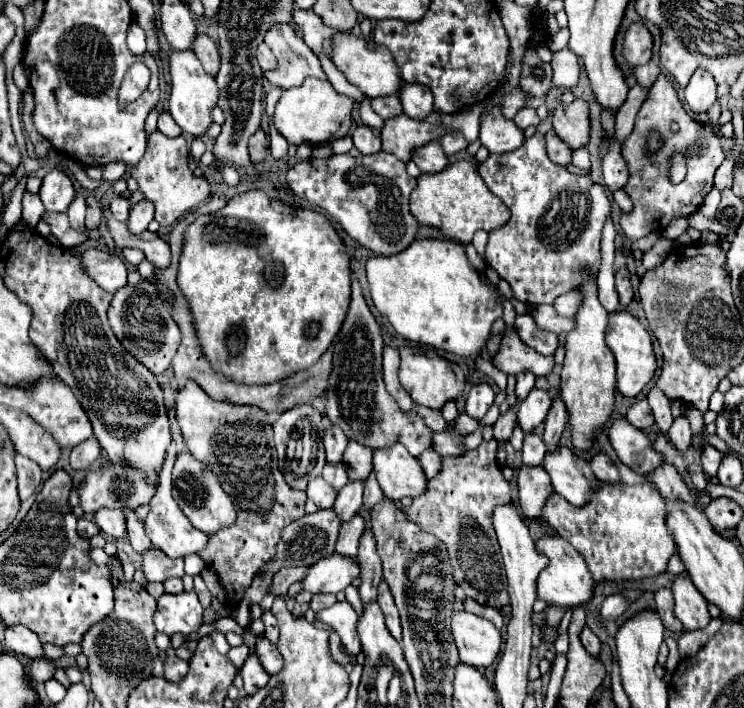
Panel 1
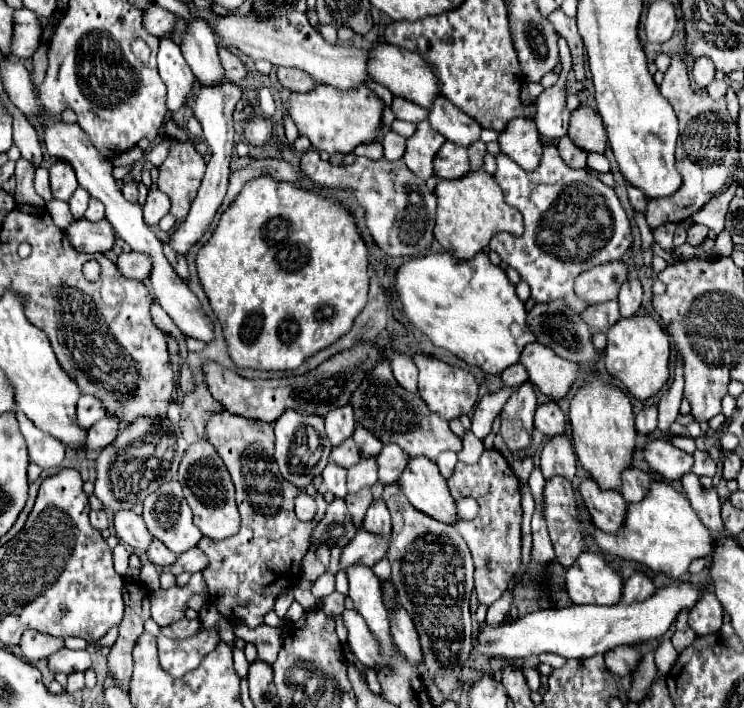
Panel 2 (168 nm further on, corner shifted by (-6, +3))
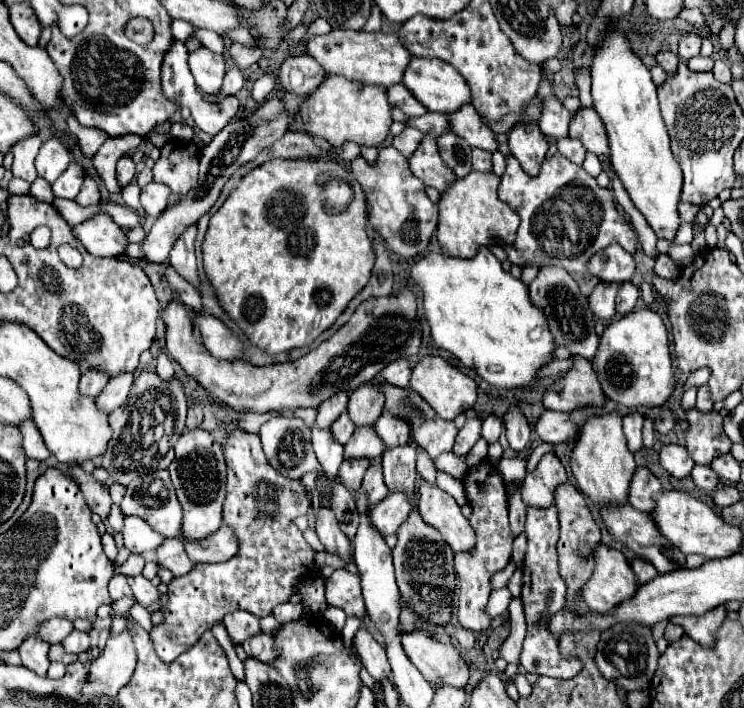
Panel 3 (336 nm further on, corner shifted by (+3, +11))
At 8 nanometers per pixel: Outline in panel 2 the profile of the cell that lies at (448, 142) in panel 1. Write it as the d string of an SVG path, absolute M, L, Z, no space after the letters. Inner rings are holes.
M478 140L478 142L474 142L474 144L468 146L468 158L470 158L472 170L482 168L482 156L484 156L484 152L486 152L486 144L482 140Z

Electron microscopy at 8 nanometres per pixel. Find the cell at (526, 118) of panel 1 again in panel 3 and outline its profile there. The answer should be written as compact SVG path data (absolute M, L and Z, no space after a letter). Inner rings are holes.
M543 76L537 94L543 98L543 114L541 114L541 120L539 120L541 132L543 132L547 138L567 136L567 134L569 134L569 124L571 124L573 114L557 100L557 96L555 96L555 92L553 92L553 86L551 86L551 82L547 80L547 76Z

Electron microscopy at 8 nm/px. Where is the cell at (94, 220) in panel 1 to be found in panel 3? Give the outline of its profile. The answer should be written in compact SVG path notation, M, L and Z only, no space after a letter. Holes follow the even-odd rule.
M87 176L85 182L83 182L83 186L81 186L81 192L79 192L77 198L75 198L75 202L81 204L81 206L93 206L93 204L97 204L99 200L101 200L101 190L99 190L97 178Z

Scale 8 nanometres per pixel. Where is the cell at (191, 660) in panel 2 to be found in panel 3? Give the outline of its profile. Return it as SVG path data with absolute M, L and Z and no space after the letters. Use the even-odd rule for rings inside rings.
M237 428L225 438L223 452L227 460L223 524L231 526L239 538L239 552L227 562L197 564L189 574L169 582L163 622L151 630L153 646L163 662L173 662L189 650L225 614L245 610L259 618L269 616L277 604L289 602L289 596L299 590L301 578L321 576L321 570L315 568L317 552L295 526L295 518L309 508L301 482L273 470L255 434Z

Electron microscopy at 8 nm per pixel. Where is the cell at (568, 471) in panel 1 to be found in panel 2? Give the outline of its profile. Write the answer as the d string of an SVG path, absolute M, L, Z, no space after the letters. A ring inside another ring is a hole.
M592 476L588 480L582 480L580 488L580 498L592 518L592 522L604 530L604 532L614 532L616 528L622 526L622 518L626 514L626 502L618 490L602 490Z

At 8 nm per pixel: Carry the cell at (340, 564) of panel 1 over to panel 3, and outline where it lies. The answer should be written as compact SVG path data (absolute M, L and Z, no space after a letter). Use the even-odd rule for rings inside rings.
M389 492L381 504L375 504L369 512L371 522L383 536L395 534L397 528L407 520L411 512L411 502L403 492Z

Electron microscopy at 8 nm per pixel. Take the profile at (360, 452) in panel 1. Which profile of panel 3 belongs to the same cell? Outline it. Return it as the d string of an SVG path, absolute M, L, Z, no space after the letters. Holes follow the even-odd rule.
M377 382L361 384L361 388L353 390L349 396L349 416L355 422L355 426L375 424L381 414L381 388L377 388Z

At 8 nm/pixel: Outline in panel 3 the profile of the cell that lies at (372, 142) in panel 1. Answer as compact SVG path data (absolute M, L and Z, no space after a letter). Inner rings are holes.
M405 128L395 140L393 140L393 146L407 158L411 156L415 150L417 150L417 144L421 144L423 140L423 134L417 130L417 128Z

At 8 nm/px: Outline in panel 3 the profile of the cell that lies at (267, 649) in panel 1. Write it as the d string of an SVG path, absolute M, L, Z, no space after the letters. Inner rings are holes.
M231 612L223 618L223 624L233 644L243 644L247 638L261 632L259 618L253 614L249 616L249 612Z

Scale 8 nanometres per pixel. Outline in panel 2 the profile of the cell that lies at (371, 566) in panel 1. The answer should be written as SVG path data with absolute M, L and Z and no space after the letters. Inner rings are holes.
M376 498L376 500L372 502L372 506L368 508L362 528L364 528L366 532L374 532L374 536L390 538L390 530L392 530L390 512L388 512L386 504L382 502L382 498Z

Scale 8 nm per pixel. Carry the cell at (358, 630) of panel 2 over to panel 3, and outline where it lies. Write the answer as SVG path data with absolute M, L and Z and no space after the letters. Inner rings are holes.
M361 628L357 632L355 646L361 656L363 666L367 668L371 678L375 678L375 682L389 678L389 660L385 660L385 648L381 644L377 644L377 640L371 636L369 630Z

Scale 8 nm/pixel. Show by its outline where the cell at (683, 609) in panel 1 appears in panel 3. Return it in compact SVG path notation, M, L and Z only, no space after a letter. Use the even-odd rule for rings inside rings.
M719 606L703 616L673 616L671 622L681 626L685 634L691 636L695 642L701 642L703 646L713 646L717 628L721 628L725 618L727 618L727 608Z

